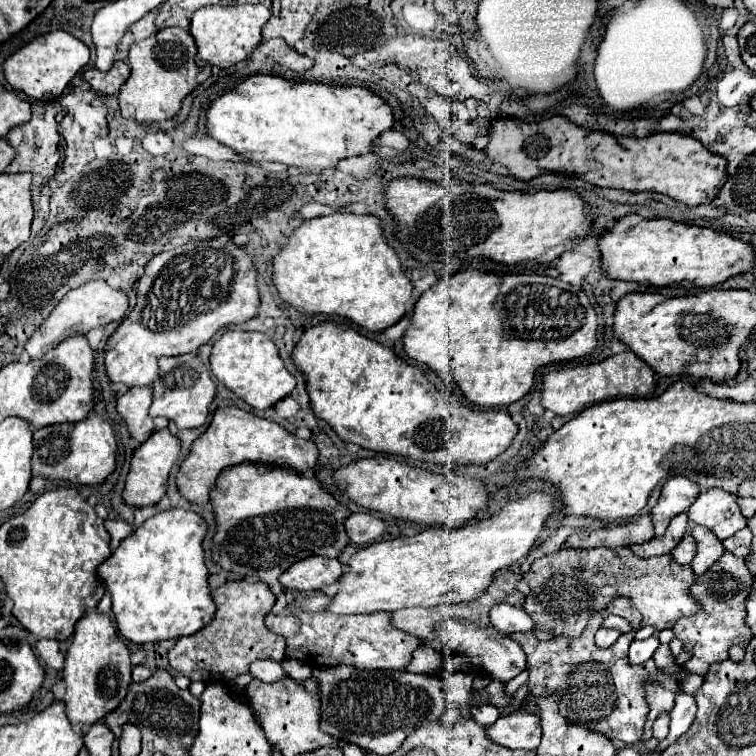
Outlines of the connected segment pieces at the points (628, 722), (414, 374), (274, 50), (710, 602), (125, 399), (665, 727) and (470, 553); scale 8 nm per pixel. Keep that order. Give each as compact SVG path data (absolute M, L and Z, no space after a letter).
M617 597L615 603L609 603L609 607L595 611L591 615L591 621L577 639L555 637L551 641L541 643L535 639L531 631L515 633L513 639L521 645L521 649L527 655L527 669L529 669L527 685L531 695L545 697L559 691L563 693L559 709L565 719L585 729L603 733L611 741L637 743L641 739L643 725L649 713L649 705L645 701L645 691L643 691L645 681L653 679L655 683L671 689L673 693L677 691L677 681L665 679L665 675L657 667L633 667L629 663L627 647L633 641L633 631L621 635L617 643L607 649L597 647L594 641L595 634L601 627L603 617L607 617L609 613L625 617L627 621L631 621L631 625L641 623L641 613L635 611L633 603L627 597Z
M333 321L319 323L307 329L293 349L295 367L303 373L309 393L309 403L315 417L327 421L331 429L349 443L357 443L363 449L375 453L401 455L423 463L489 463L501 455L515 439L519 427L513 423L511 415L501 409L477 409L461 405L461 399L453 393L437 391L419 367L407 365L387 347L359 335L351 325L341 325Z
M269 39L265 43L259 45L259 51L265 57L275 59L279 65L289 67L293 71L307 71L313 67L313 59L309 59L307 55L297 53L293 47L289 47L283 39Z
M729 551L717 563L713 563L713 567L705 575L697 577L695 585L691 587L691 593L701 603L701 611L693 617L679 619L673 627L675 637L683 641L683 649L693 653L691 661L683 665L689 673L705 675L711 663L729 659L729 647L739 645L745 649L749 645L749 641L753 639L753 633L745 625L745 615L747 615L745 599L749 597L753 583L755 583L755 577L745 567L745 559L735 557Z
M133 387L125 395L121 395L115 405L115 411L121 415L127 431L139 443L147 441L151 433L165 429L169 423L165 417L149 417L149 405L151 387Z
M661 713L653 723L653 737L657 741L663 741L667 733L669 733L669 713Z
M531 493L525 499L509 501L497 515L459 529L423 529L413 537L387 539L359 549L349 571L341 577L341 589L325 607L329 613L353 615L375 611L397 611L405 607L433 607L463 603L487 591L495 571L505 569L533 549L543 523L557 511L555 499Z

